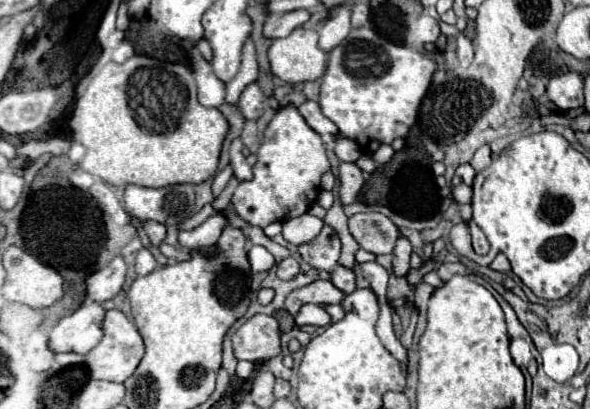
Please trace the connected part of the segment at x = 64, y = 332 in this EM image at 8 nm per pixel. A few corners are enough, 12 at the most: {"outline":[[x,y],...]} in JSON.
{"outline":[[87,301],[49,333],[55,353],[89,353],[103,339],[105,303]]}

